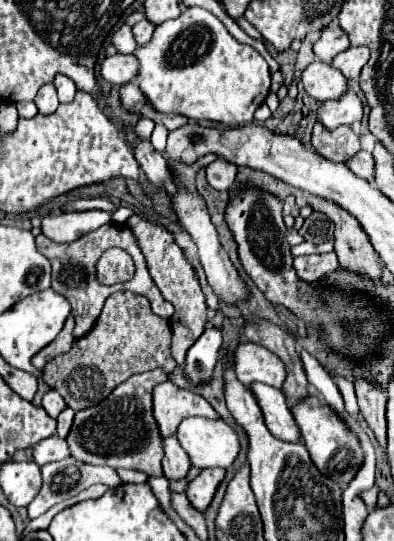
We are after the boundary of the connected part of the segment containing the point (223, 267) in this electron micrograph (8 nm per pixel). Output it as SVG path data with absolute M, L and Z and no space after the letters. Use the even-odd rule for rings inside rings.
M207 154L207 156L199 158L199 160L193 162L193 164L185 164L185 162L181 162L181 160L169 160L169 158L167 158L169 168L171 168L171 174L173 174L173 180L175 180L175 190L177 190L177 192L171 196L171 206L173 206L173 212L177 214L179 224L187 230L187 234L191 236L191 240L193 240L195 246L197 246L199 262L201 262L201 266L203 266L203 270L205 270L205 274L207 274L207 282L211 284L213 292L215 292L221 300L225 300L225 302L231 304L231 302L239 302L239 300L247 294L247 290L245 290L245 284L243 284L243 280L239 278L237 270L233 268L233 264L231 264L227 252L225 252L223 246L219 244L217 230L215 230L215 226L213 226L213 222L211 222L211 218L209 218L209 212L207 212L207 204L205 204L203 196L201 196L201 194L197 192L197 188L195 188L195 174L199 172L199 168L209 166L215 158L217 158L215 154Z

